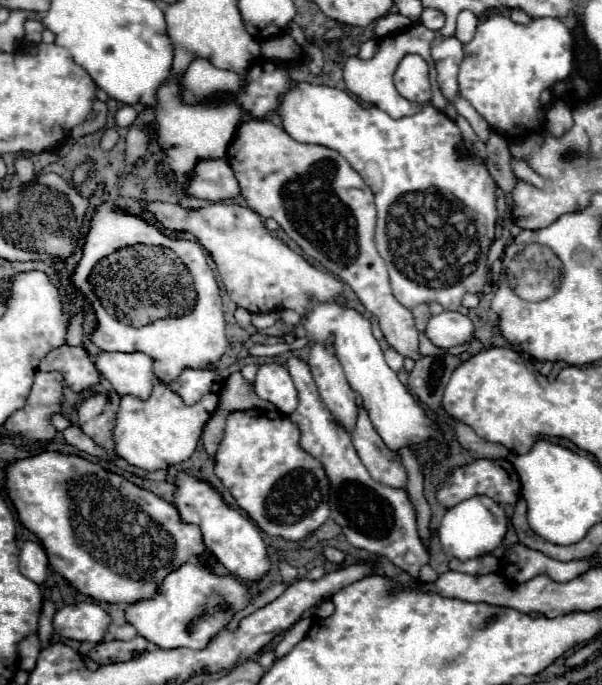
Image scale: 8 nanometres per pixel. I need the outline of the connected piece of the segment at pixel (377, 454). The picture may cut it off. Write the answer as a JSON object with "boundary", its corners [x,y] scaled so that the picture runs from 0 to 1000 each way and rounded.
{"boundary":[[[595,596],[595,613],[581,631],[581,639],[601,677],[625,704],[651,712],[668,712],[674,707],[671,680],[654,672],[654,663],[638,651],[605,596]]]}

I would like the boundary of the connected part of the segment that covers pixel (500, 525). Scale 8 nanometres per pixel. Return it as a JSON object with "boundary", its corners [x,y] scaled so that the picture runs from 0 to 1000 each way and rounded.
{"boundary":[[[787,724],[787,727],[777,727],[771,733],[757,736],[754,742],[748,742],[738,750],[734,765],[728,771],[731,794],[741,806],[748,806],[761,818],[781,818],[781,815],[811,809],[831,797],[831,791],[841,780],[841,762],[844,759],[841,759],[841,750],[831,742],[831,736],[824,736],[821,730],[814,730],[807,724]]]}

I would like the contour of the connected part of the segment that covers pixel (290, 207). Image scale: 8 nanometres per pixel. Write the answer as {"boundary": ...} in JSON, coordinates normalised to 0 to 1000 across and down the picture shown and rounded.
{"boundary":[[[445,175],[402,178],[375,231],[412,304],[435,318],[455,318],[505,371],[568,406],[591,426],[605,450],[628,464],[641,499],[668,520],[694,526],[688,461],[651,432],[641,385],[625,368],[625,304],[618,277],[578,234],[551,216],[492,207],[472,187]]]}

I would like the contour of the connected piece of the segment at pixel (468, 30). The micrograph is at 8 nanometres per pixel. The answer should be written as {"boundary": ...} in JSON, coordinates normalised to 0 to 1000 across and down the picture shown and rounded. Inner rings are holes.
{"boundary":[[[777,15],[767,16],[759,26],[757,47],[756,53],[767,61],[774,64],[777,58],[784,58],[784,53],[789,50],[789,42],[794,34],[794,26]]]}

